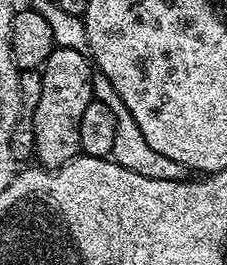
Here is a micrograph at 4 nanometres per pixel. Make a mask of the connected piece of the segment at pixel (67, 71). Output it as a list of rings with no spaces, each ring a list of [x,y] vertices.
[[[55,46],[52,54],[48,54],[48,58],[42,63],[40,71],[40,102],[36,102],[32,117],[33,159],[49,170],[64,166],[82,152],[80,118],[84,118],[84,110],[88,110],[90,101],[94,99],[92,76],[96,69],[86,52],[64,50]]]

